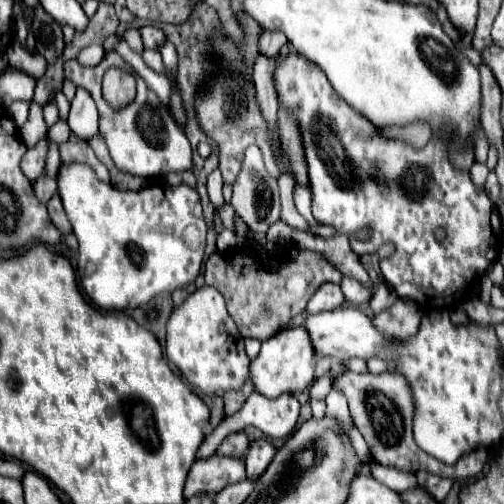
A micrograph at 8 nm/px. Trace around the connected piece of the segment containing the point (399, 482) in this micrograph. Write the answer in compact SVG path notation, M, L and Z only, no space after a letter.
M371 461L369 467L371 467L371 475L373 475L379 483L387 485L389 489L393 489L393 491L397 491L397 493L407 491L407 489L413 489L413 487L419 487L417 477L415 477L413 473L405 473L405 471L399 471L399 469L383 467L383 465L379 465L377 461Z

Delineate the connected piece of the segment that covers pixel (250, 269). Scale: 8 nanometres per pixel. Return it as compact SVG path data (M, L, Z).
M249 245L247 249L241 249L241 251L233 251L235 255L223 255L219 251L215 251L207 263L205 263L205 283L215 287L223 299L225 299L225 305L227 305L227 311L231 315L231 319L235 321L239 333L243 337L255 337L259 341L263 339L269 339L271 335L275 335L279 329L287 327L287 323L291 321L291 317L299 315L301 311L305 311L305 305L307 301L311 299L311 295L323 285L323 283L341 283L341 273L319 253L313 253L313 251L301 251L297 247L289 247L287 249L287 263L275 273L275 271L269 271L261 261L259 261L259 255L253 251L253 247Z

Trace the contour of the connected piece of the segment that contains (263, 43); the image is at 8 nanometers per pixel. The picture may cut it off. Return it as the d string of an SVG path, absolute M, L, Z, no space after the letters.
M261 31L261 35L259 35L259 51L267 57L277 55L285 43L287 43L287 39L281 31Z

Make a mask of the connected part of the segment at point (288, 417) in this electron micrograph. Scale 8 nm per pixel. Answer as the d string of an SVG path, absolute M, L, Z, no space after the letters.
M253 393L247 399L247 403L243 405L241 411L237 411L231 417L225 417L219 426L210 435L205 437L197 451L196 460L205 459L215 454L227 435L241 431L247 425L255 425L269 439L287 439L293 433L293 429L297 425L297 419L299 419L299 401L297 401L295 395L279 395L279 399L263 399L263 395L255 395Z

